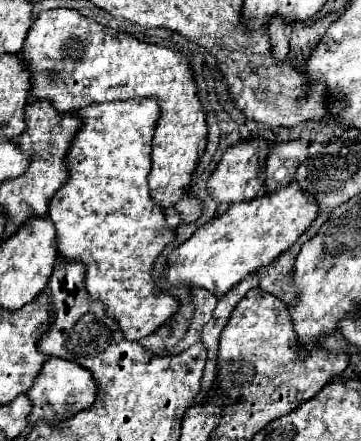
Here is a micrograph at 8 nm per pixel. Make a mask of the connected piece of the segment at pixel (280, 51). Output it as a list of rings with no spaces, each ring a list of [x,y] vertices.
[[[273,19],[269,23],[269,41],[271,41],[271,53],[275,57],[277,63],[285,63],[287,61],[287,53],[289,53],[289,29],[281,19]]]

